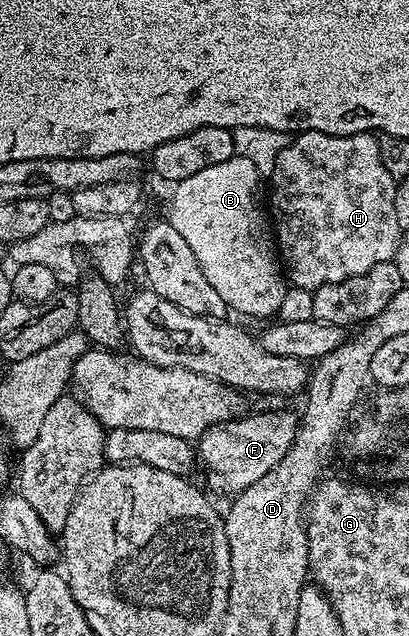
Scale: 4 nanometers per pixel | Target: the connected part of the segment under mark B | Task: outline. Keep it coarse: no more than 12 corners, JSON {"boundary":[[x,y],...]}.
{"boundary":[[236,154],[176,183],[167,221],[230,312],[287,279],[262,172]]}

